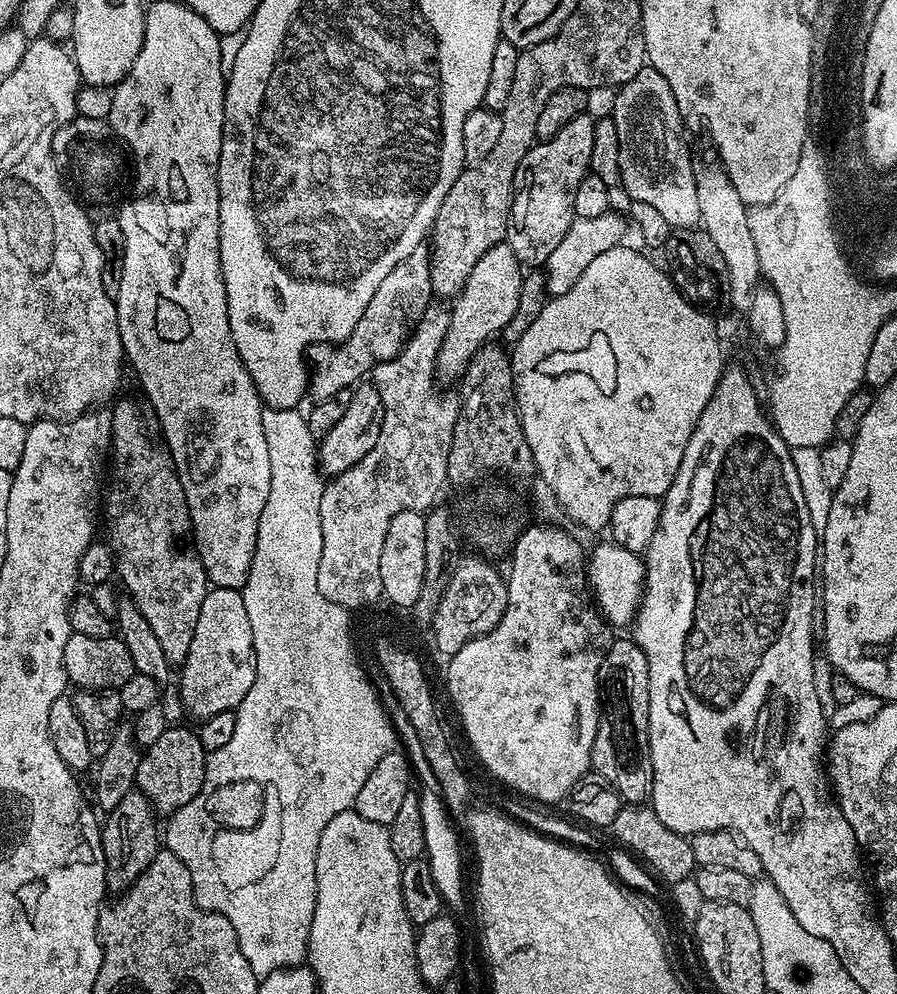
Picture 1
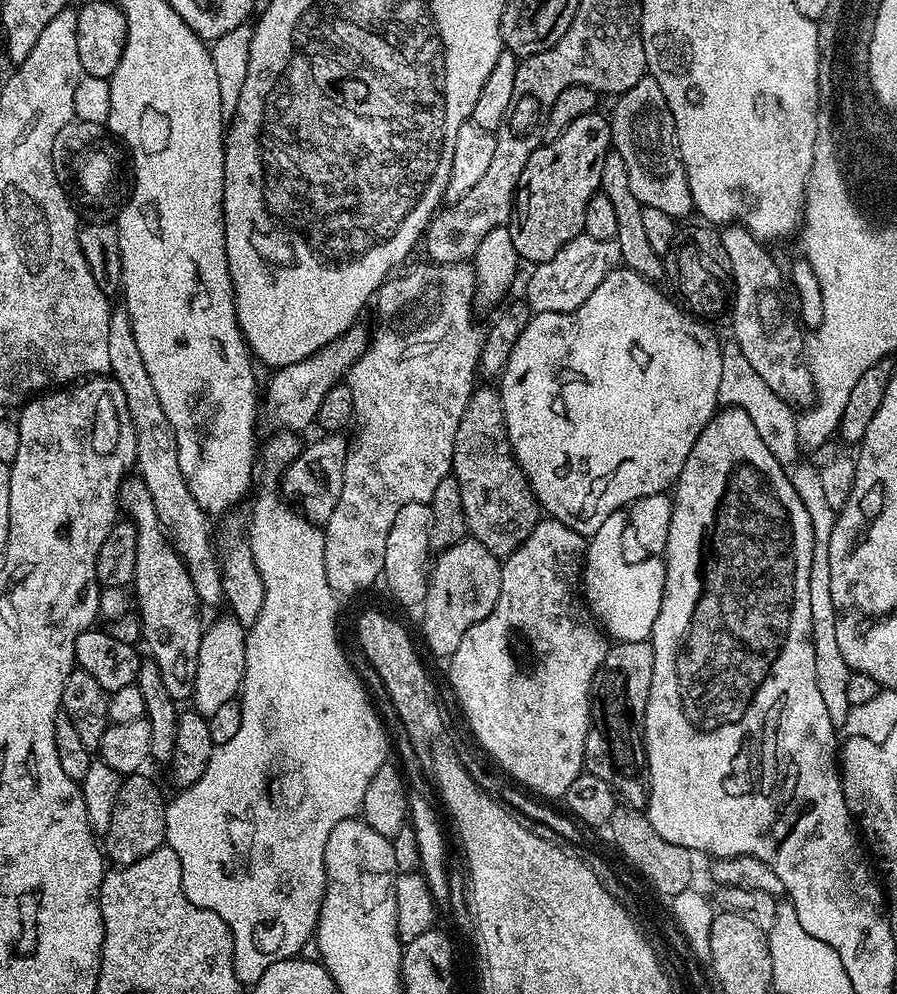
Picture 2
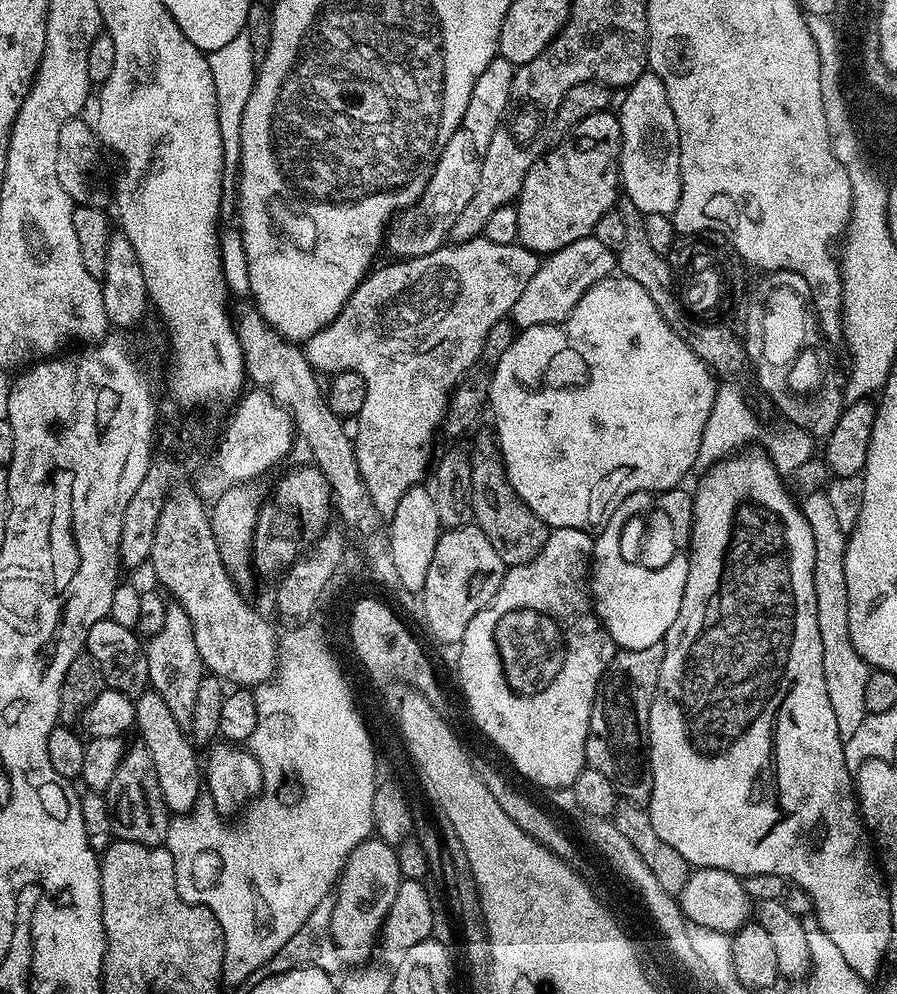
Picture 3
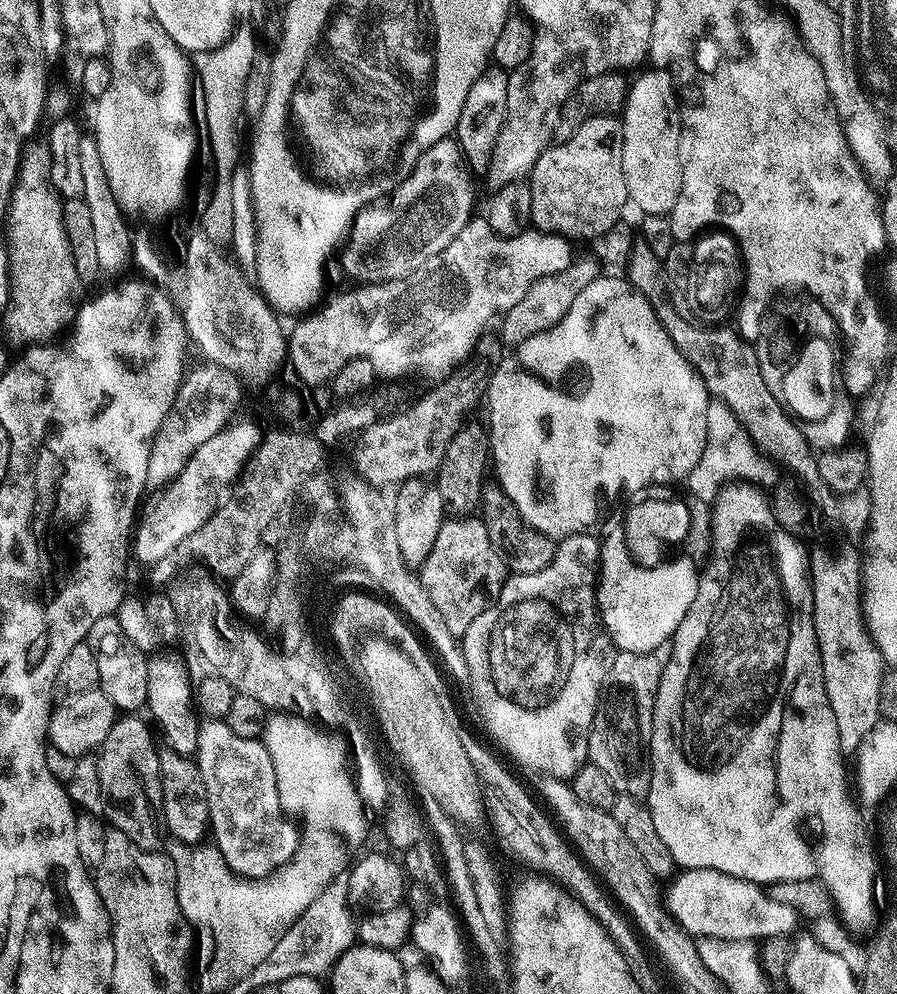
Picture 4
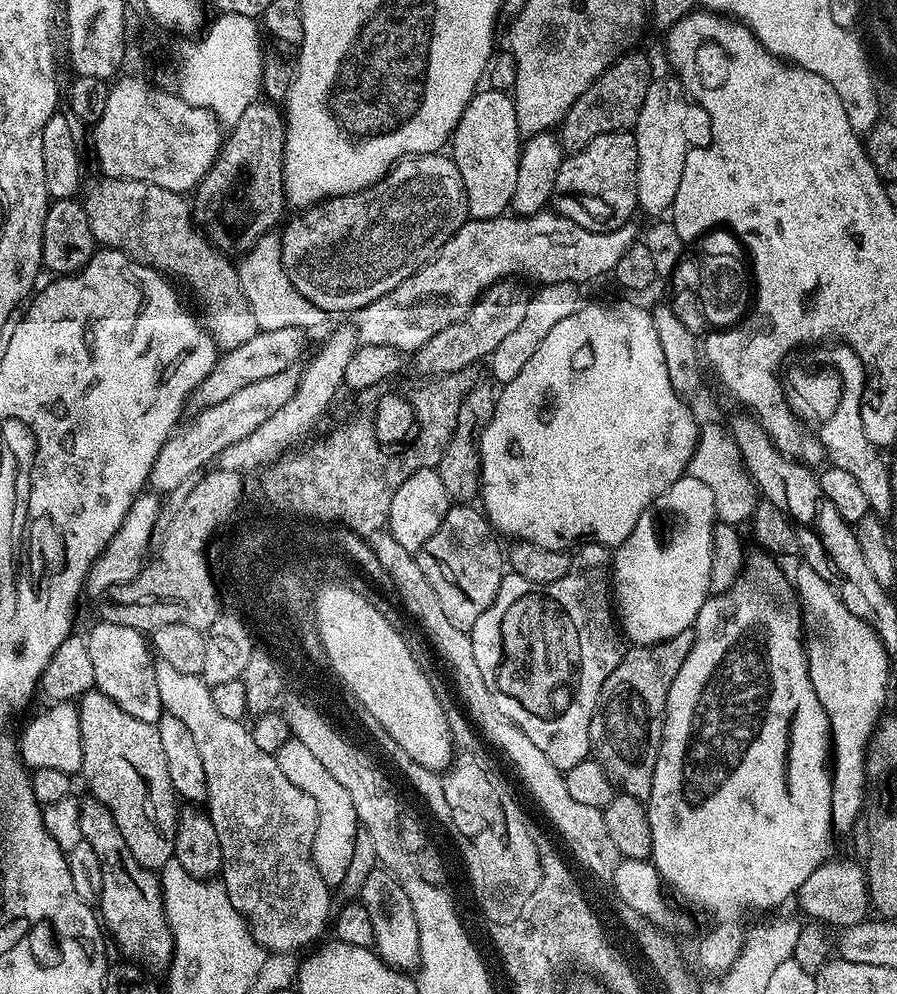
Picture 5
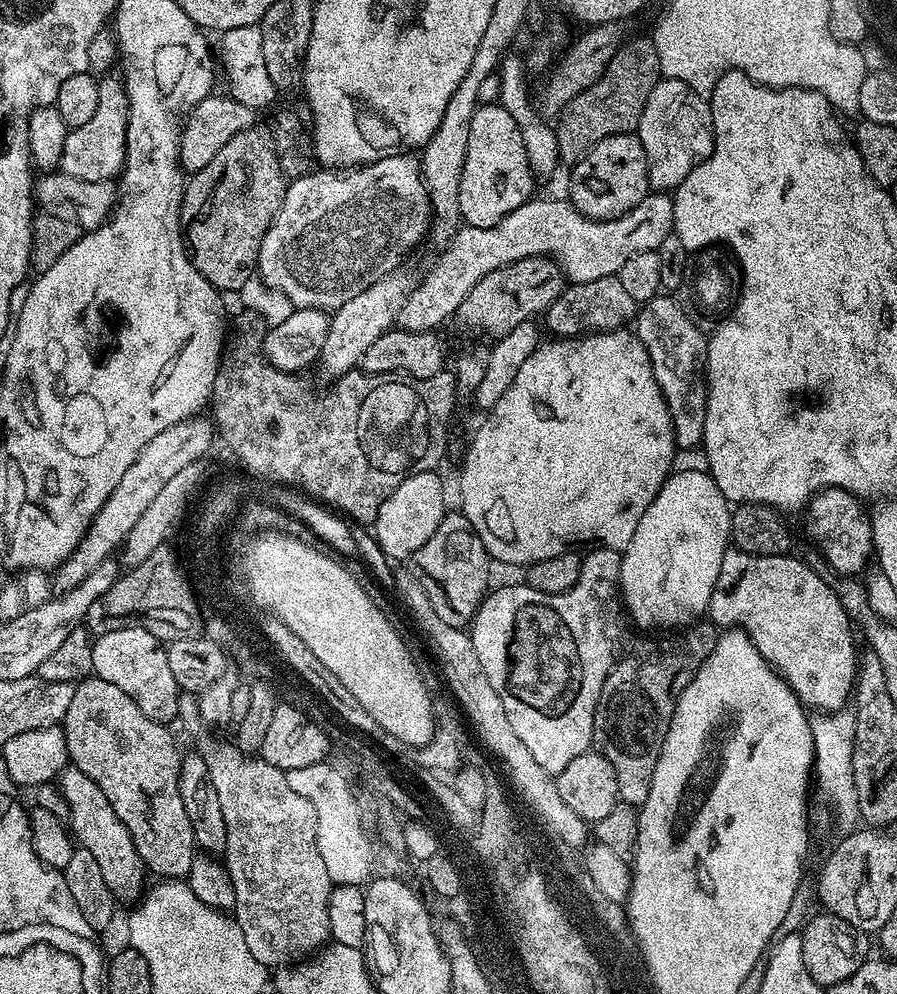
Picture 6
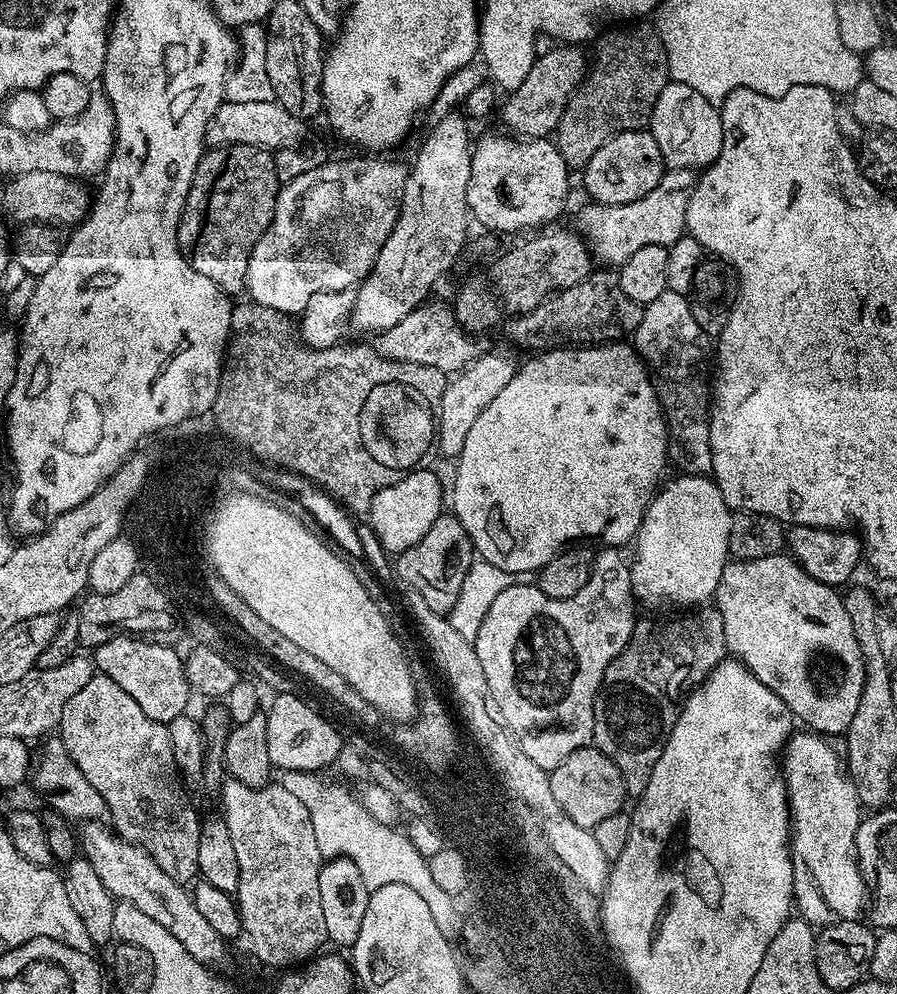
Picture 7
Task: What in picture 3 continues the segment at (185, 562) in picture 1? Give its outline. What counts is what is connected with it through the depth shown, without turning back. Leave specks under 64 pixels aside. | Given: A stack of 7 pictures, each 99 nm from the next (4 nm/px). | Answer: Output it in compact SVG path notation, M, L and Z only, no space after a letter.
M168 604L166 622L162 622L158 634L154 634L147 641L146 651L151 691L162 694L162 702L166 702L166 707L174 713L178 723L183 726L191 725L194 718L194 702L198 695L198 682L202 682L206 669L198 654L198 642L194 642L194 626L190 626L190 618L180 604Z

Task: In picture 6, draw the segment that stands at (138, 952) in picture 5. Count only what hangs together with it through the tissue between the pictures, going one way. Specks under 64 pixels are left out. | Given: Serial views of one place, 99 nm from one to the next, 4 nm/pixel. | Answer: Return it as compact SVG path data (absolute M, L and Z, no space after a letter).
M68 766L61 772L58 777L58 787L62 798L69 806L66 824L75 843L94 854L94 859L98 862L99 869L102 870L102 875L106 880L106 886L117 901L139 901L146 888L146 883L144 884L146 869L130 838L130 830L126 830L122 818L114 814L114 806L110 806L110 798L102 794L94 778L86 778L86 774L82 774L82 770L74 766Z

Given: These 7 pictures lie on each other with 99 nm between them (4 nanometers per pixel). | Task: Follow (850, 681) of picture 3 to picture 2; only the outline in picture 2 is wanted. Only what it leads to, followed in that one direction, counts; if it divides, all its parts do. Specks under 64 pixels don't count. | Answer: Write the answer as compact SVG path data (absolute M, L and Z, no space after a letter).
M795 462L787 465L790 486L802 498L806 514L810 514L810 526L814 534L814 550L810 558L810 622L812 623L812 641L814 642L814 678L818 678L818 690L830 713L830 722L843 726L849 710L846 698L846 682L850 682L850 669L842 658L842 649L838 647L836 622L838 613L834 598L830 596L830 534L834 534L834 522L837 511L832 509L822 487L822 474L817 465Z

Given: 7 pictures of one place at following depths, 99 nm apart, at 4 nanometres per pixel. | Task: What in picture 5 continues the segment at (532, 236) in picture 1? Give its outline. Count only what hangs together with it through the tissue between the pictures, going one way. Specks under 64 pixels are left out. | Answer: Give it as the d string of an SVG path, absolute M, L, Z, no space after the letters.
M631 131L627 132L601 132L600 135L592 137L587 144L583 145L572 157L561 159L560 169L554 178L552 186L552 199L550 201L551 207L560 216L564 216L570 222L574 222L578 226L582 226L591 232L613 232L618 230L624 224L629 223L633 219L632 215L637 215L638 205L636 202L636 175L638 174L638 146L636 145L636 137Z

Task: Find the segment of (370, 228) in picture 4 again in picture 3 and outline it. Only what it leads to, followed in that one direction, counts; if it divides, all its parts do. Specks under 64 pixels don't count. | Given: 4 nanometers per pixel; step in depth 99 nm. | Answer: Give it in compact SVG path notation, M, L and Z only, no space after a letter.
M462 130L450 134L450 142L446 142L436 157L436 165L432 168L432 177L424 187L424 193L409 208L403 209L387 229L386 248L396 255L393 257L401 261L412 260L415 256L425 256L445 247L454 222L458 222L458 214L466 210L470 198L474 198L474 190L478 190L481 159L474 142L470 142L470 134Z

